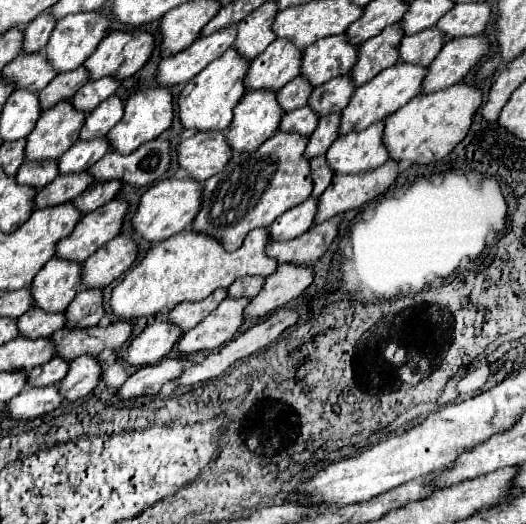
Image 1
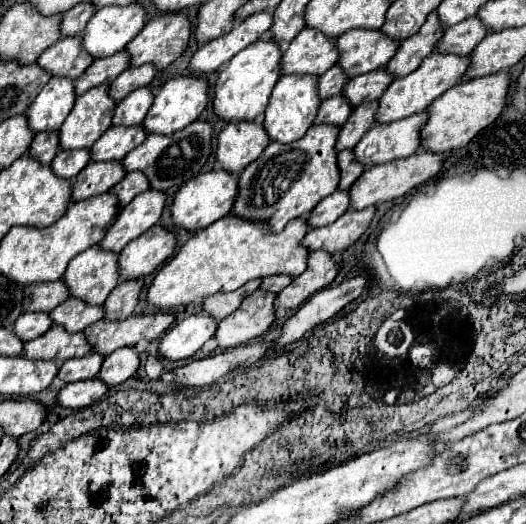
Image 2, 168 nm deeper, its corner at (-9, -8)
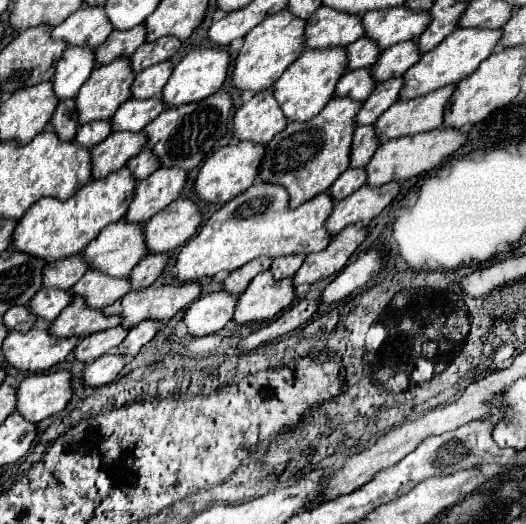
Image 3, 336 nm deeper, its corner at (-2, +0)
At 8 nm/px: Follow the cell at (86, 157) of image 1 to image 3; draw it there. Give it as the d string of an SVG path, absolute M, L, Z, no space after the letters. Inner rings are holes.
M152 96L146 100L140 98L130 98L126 100L118 112L112 118L112 130L120 132L120 130L130 130L130 132L140 132L144 130L146 124L150 124L162 110L166 108L166 104L162 102L160 96Z

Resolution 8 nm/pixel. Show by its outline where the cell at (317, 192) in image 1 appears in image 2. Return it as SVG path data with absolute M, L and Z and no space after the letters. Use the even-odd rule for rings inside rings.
M343 150L343 154L339 154L337 160L339 160L339 174L341 174L339 190L349 190L351 184L361 176L363 166L355 160L353 150Z

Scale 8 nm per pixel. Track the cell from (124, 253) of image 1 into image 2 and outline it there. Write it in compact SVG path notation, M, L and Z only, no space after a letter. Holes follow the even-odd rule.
M161 226L149 228L119 252L119 278L137 280L151 274L173 254L173 248L175 236L171 232Z

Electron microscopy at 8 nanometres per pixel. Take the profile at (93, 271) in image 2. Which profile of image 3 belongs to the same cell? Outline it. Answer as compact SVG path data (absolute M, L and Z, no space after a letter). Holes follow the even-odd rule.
M118 220L104 228L82 254L90 268L96 266L96 270L108 270L108 274L130 276L140 258L148 254L144 226L138 222Z

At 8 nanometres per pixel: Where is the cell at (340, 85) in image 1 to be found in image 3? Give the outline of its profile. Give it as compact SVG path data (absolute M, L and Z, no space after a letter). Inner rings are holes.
M414 38L386 48L382 52L382 58L372 66L376 82L382 82L384 78L396 78L396 74L404 74L410 66L414 66L422 58L422 52L416 42L418 40Z

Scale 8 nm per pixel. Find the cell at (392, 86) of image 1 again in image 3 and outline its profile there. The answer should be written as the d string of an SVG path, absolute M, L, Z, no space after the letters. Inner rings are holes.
M456 28L442 44L438 44L434 50L426 52L420 62L416 62L416 66L412 66L406 74L404 74L404 90L402 90L402 100L410 100L410 98L418 98L424 96L440 86L446 84L456 84L464 78L468 78L482 60L486 60L496 44L502 38L502 28Z

